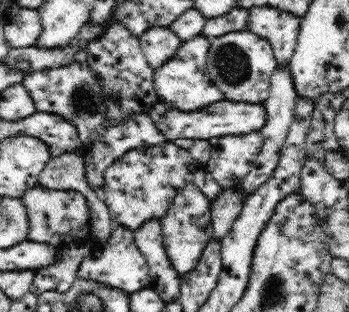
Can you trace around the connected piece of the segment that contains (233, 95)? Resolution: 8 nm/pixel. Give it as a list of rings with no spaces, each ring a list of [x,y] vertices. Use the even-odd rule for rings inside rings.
[[[248,30],[234,31],[225,33],[219,37],[211,37],[209,38],[209,42],[210,47],[207,57],[208,71],[217,88],[220,88],[221,92],[223,92],[224,99],[253,104],[265,102],[270,94],[271,75],[278,69],[277,61],[275,61],[275,55],[269,41]]]

